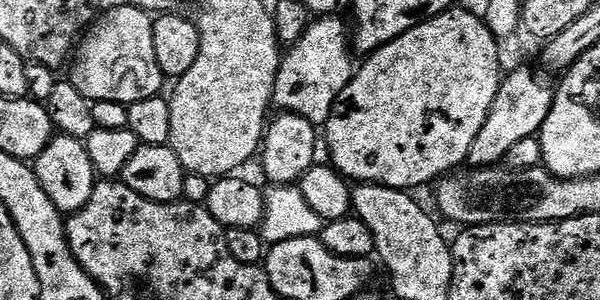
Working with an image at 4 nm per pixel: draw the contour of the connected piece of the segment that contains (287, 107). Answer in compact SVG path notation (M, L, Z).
M343 16L313 20L306 35L281 56L272 92L272 105L278 107L280 113L296 113L314 126L327 126L338 95L352 82L354 72L354 46L344 20Z

